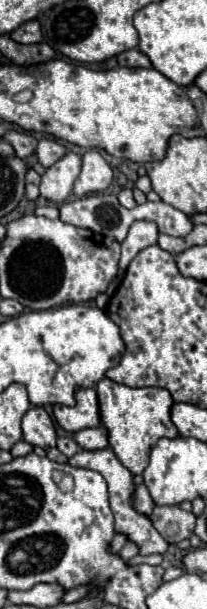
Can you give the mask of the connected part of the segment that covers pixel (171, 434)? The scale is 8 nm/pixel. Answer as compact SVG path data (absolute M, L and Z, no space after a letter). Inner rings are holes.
M103 378L97 384L97 396L101 406L101 422L109 432L109 444L115 456L133 474L143 474L149 462L149 452L159 438L175 438L177 428L169 420L169 408L173 408L173 398L165 388L131 388Z

